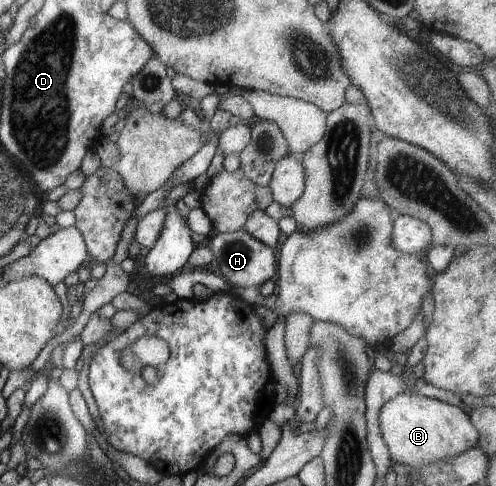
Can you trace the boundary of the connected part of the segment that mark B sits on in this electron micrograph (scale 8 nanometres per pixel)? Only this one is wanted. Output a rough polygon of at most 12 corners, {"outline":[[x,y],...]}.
{"outline":[[408,391],[377,422],[411,469],[477,445],[463,410]]}

